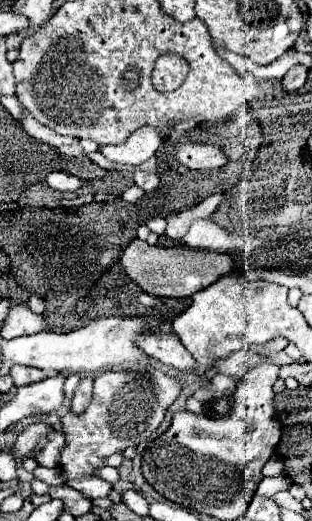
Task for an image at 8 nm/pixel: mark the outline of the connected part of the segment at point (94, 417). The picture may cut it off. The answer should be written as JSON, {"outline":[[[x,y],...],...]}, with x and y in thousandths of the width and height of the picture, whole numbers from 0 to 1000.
{"outline":[[[481,704],[462,716],[423,708],[372,708],[321,716],[301,727],[301,750],[276,789],[256,797],[231,789],[192,797],[212,846],[205,858],[192,862],[192,900],[212,908],[218,931],[256,942],[276,958],[346,954],[359,933],[333,919],[321,919],[301,904],[340,893],[340,877],[391,869],[404,858],[429,858],[449,846],[468,846],[487,835],[487,827],[513,820],[532,785],[577,762],[577,754],[583,754],[577,724],[538,720],[532,712],[506,712],[506,704]]]}

